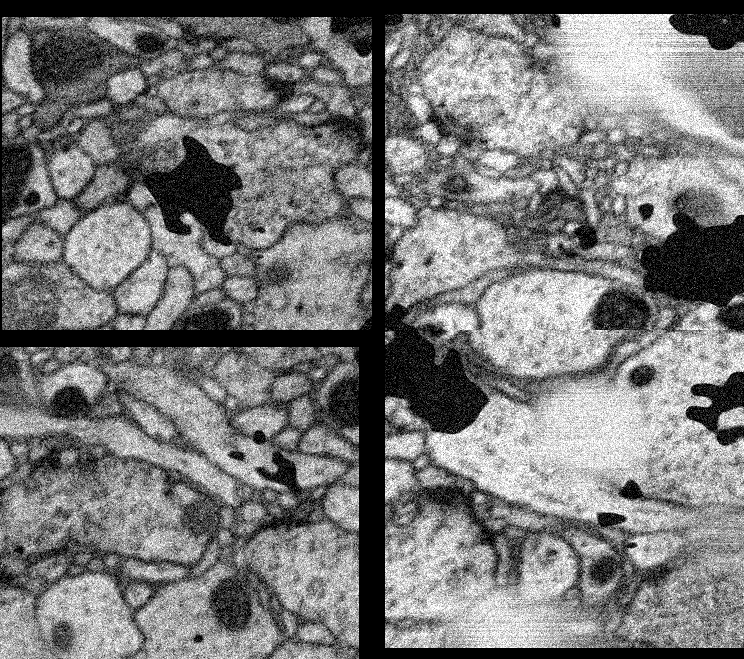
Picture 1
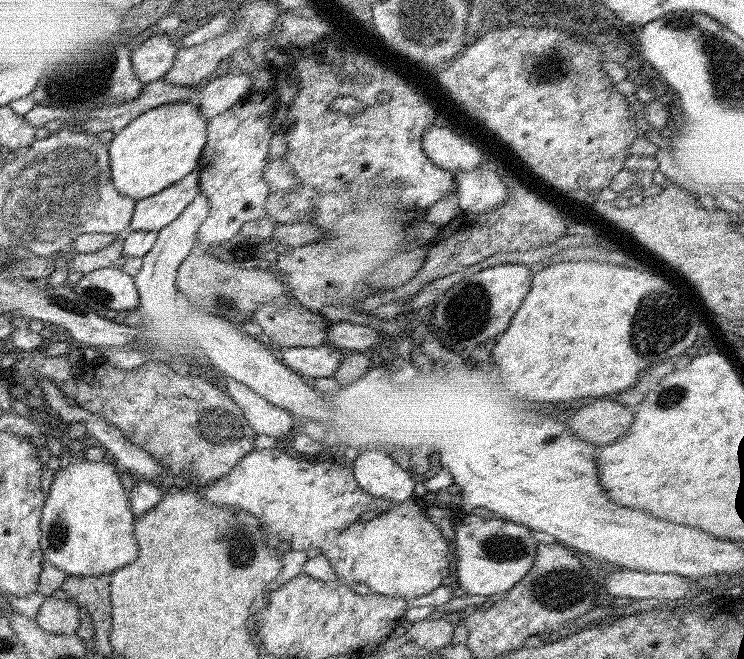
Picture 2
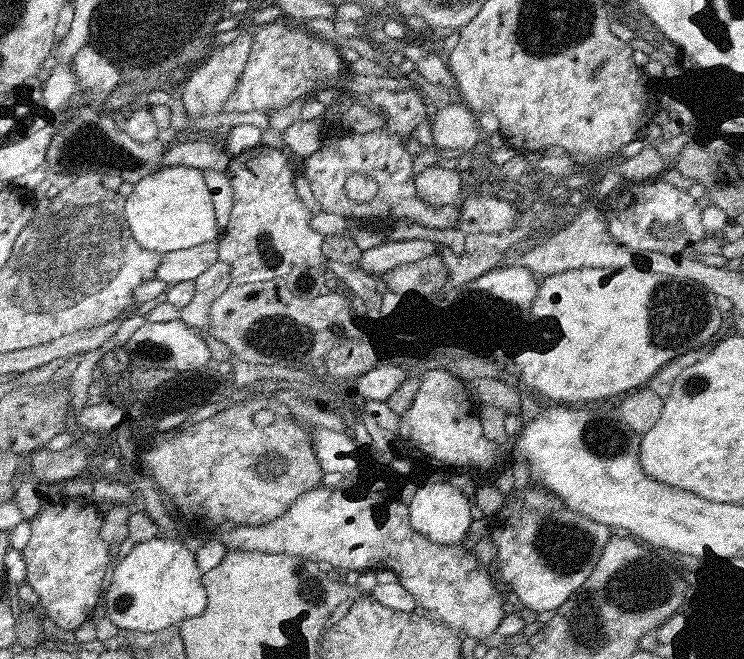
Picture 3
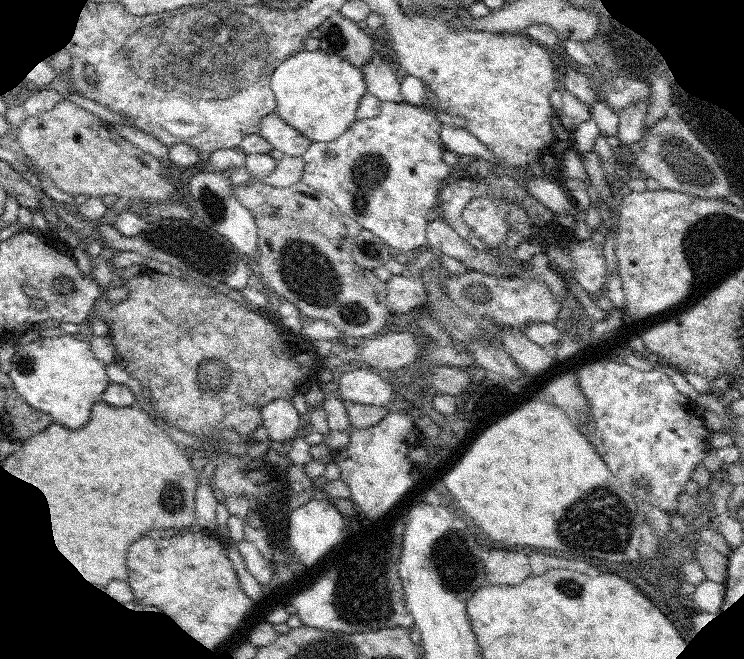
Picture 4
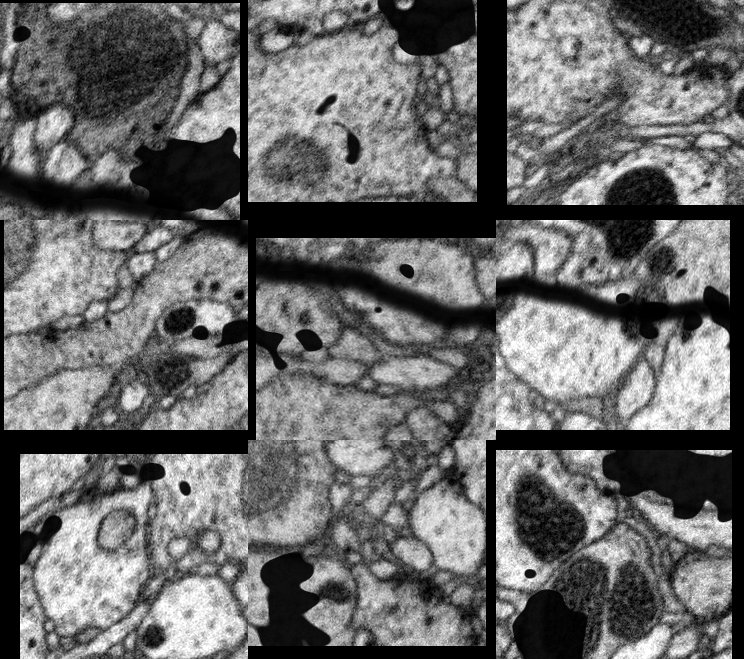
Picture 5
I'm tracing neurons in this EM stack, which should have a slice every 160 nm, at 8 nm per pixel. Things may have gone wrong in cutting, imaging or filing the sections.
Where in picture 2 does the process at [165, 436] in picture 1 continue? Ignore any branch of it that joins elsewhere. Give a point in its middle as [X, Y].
[157, 282]

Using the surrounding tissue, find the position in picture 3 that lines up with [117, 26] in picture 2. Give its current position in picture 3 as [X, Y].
[100, 95]

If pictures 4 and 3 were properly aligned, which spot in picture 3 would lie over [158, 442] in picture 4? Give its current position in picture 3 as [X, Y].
[279, 566]

